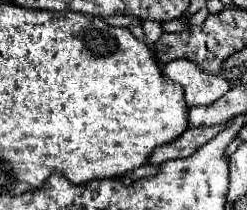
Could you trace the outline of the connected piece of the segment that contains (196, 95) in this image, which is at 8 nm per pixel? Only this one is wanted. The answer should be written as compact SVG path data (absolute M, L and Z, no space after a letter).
M185 58L169 62L163 68L163 78L175 84L181 84L185 92L185 102L189 108L213 104L217 98L221 98L231 88L227 80L199 70L195 62L185 60Z

